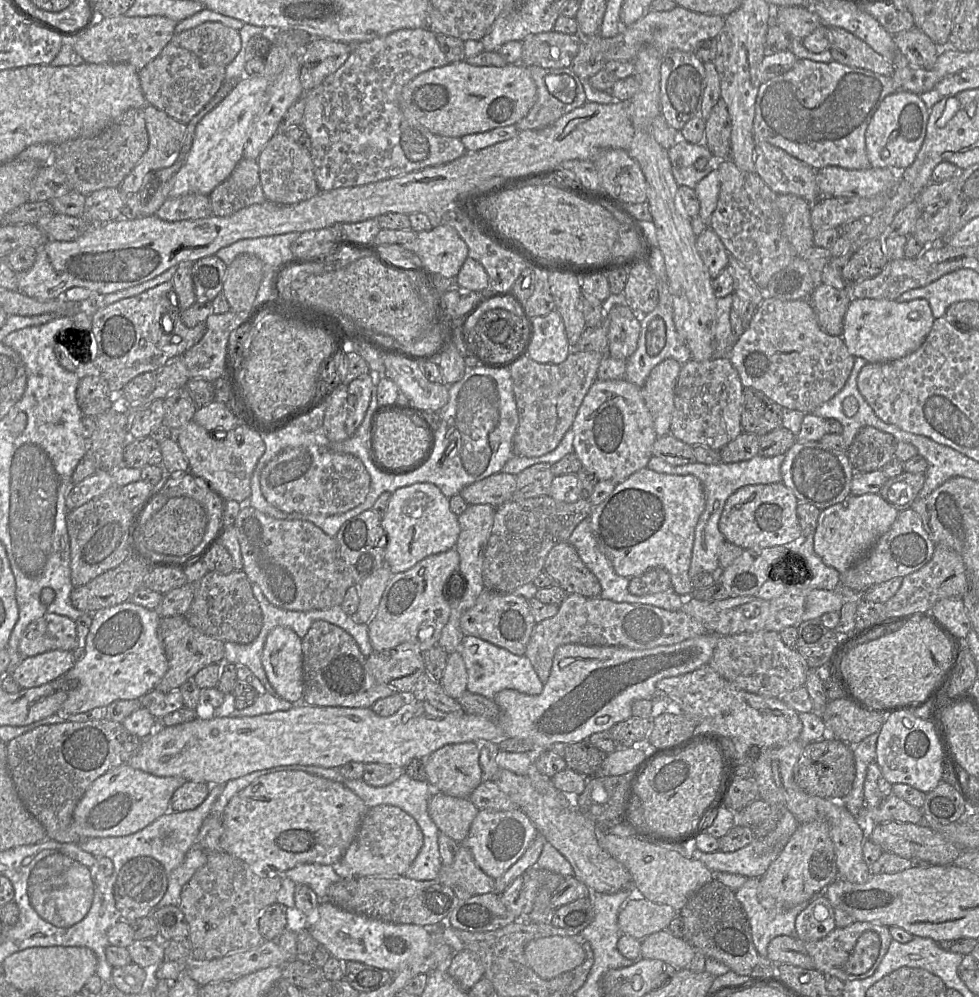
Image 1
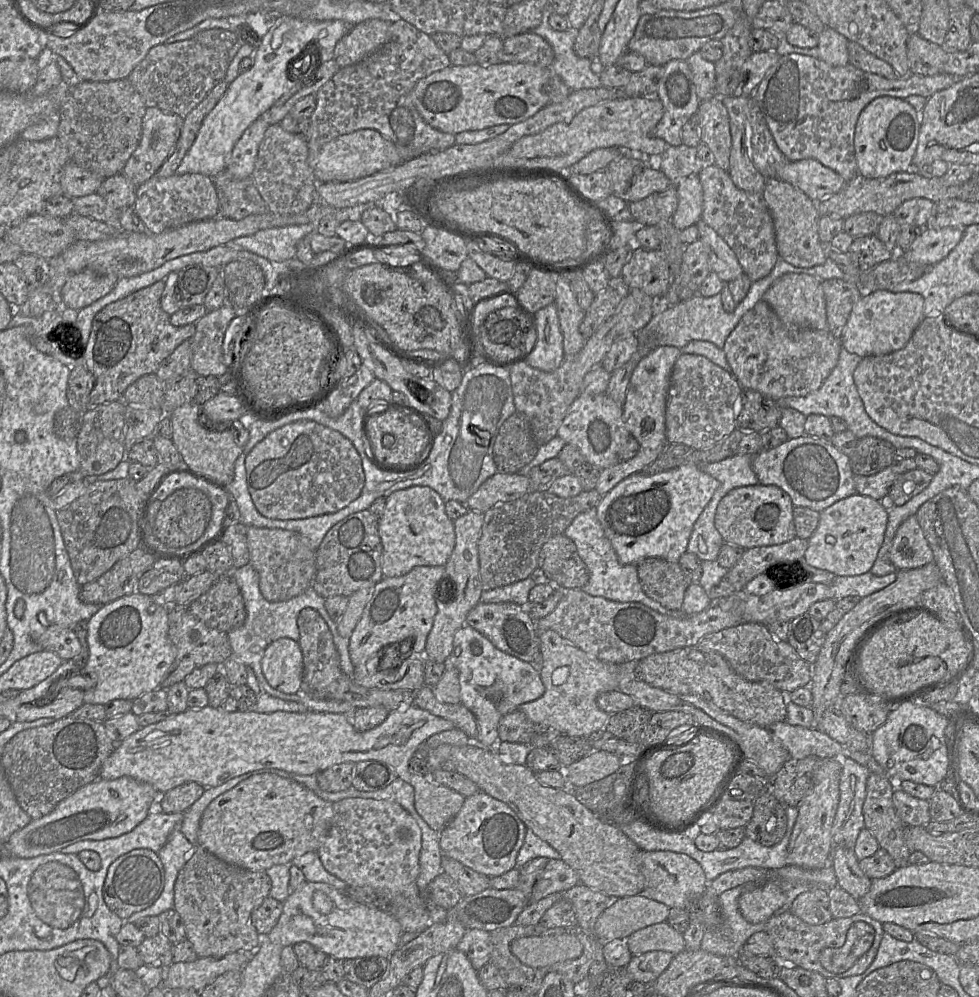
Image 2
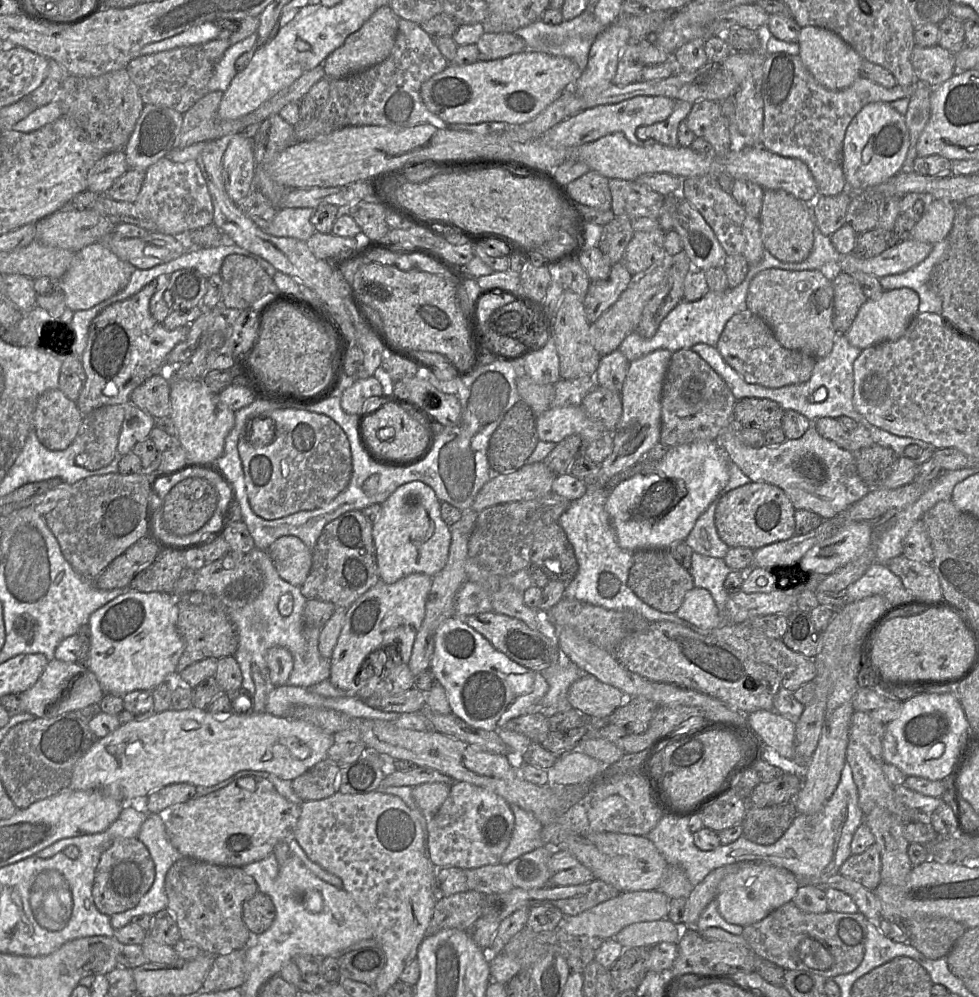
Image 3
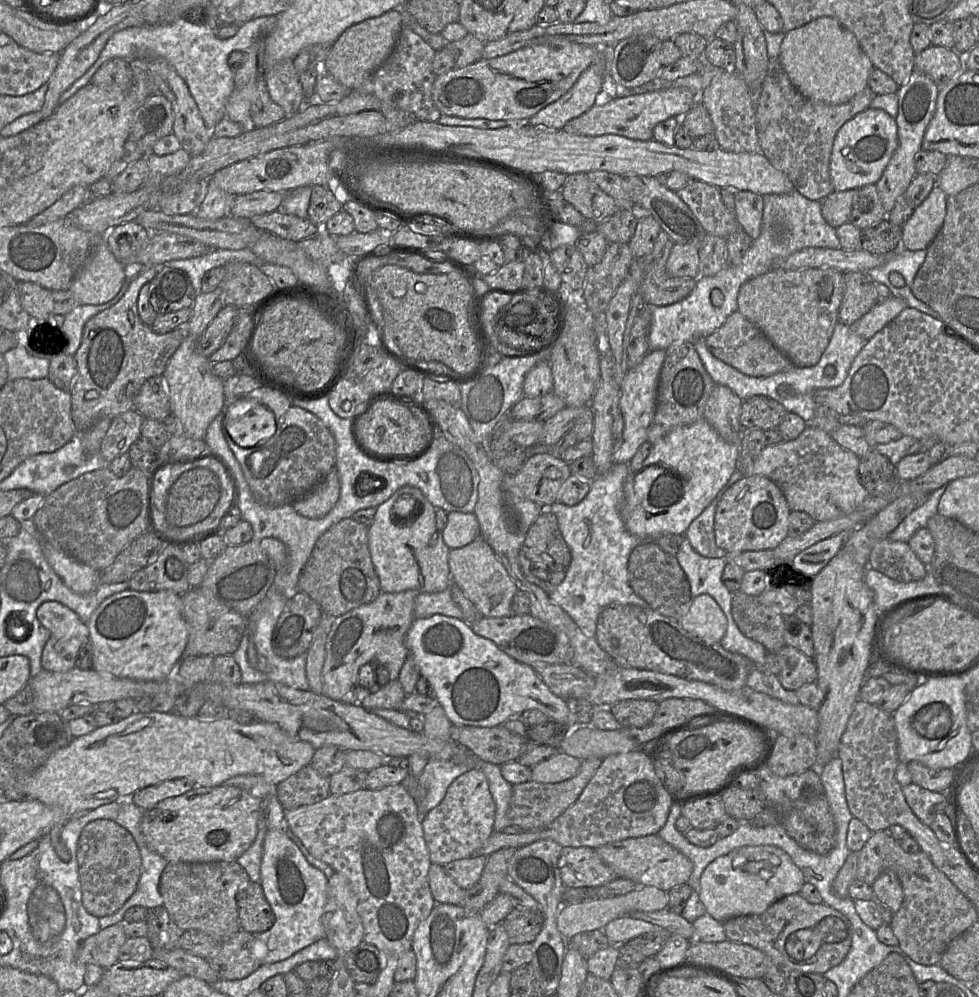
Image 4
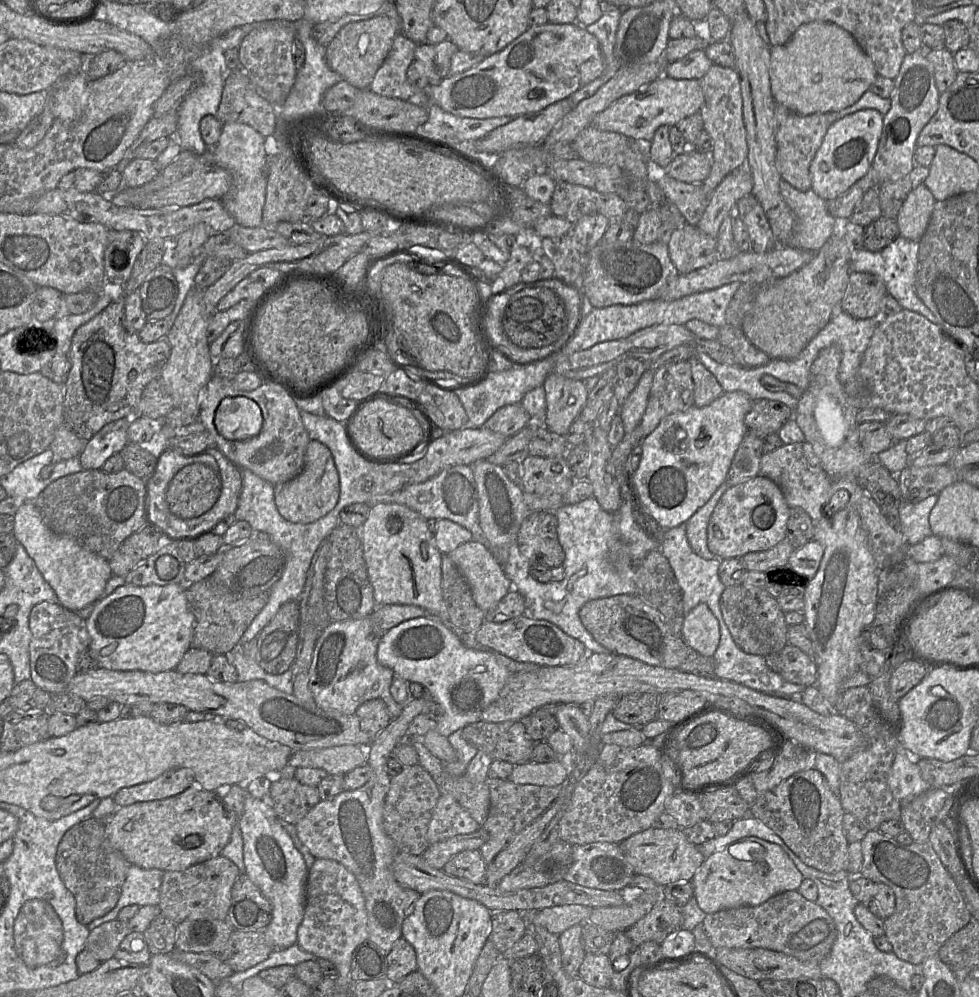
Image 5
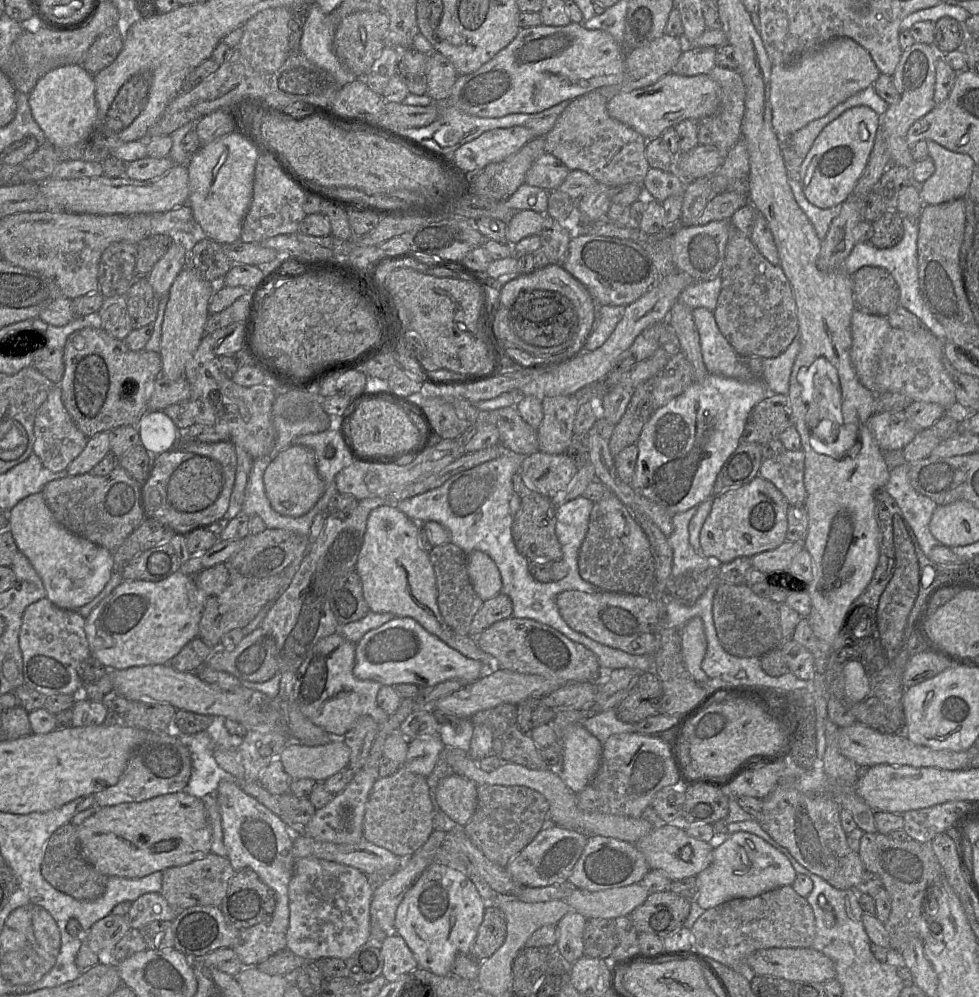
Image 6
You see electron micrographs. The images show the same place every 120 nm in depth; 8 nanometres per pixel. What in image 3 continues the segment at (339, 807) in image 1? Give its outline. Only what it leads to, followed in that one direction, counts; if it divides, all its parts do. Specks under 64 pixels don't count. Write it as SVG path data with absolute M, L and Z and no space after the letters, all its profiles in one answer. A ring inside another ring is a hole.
M248 776L220 790L174 804L158 815L165 823L170 842L182 857L219 866L243 867L266 858L277 843L295 839L300 813L300 805L280 795L271 782Z

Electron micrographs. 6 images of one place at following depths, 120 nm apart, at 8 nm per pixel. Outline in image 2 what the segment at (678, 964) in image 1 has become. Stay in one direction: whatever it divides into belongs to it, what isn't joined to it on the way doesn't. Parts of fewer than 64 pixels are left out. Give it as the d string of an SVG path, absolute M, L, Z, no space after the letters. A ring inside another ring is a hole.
M667 921L658 924L653 924L640 930L637 930L636 932L632 933L626 939L626 941L629 950L633 956L640 955L649 951L666 951L677 955L678 953L686 949L683 934L672 928Z

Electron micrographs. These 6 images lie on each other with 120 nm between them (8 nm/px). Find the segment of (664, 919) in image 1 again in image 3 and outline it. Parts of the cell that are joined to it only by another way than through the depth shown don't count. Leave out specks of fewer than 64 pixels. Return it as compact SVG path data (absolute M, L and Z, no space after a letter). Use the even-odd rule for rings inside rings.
M658 890L620 893L576 916L565 916L557 928L572 936L593 936L602 940L614 938L624 927L667 918L670 899Z

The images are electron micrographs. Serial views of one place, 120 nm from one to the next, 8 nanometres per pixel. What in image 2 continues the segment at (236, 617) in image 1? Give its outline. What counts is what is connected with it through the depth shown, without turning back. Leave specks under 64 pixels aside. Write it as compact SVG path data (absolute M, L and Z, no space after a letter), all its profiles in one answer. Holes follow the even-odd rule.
M232 574L220 577L188 609L207 627L226 633L242 627L247 617L243 597Z

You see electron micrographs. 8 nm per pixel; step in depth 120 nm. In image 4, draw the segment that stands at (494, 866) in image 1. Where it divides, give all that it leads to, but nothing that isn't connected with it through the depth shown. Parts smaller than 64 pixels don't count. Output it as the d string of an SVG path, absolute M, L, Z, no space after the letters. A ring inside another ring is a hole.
M473 767L466 771L465 773L461 774L458 778L456 778L448 787L446 794L443 798L443 800L440 802L439 805L431 809L423 818L423 835L424 840L426 842L426 846L429 851L430 859L432 863L439 864L439 865L445 865L449 862L460 860L464 858L469 858L472 856L479 855L480 848L486 843L486 841L489 839L491 834L494 832L494 821L495 821L495 803L493 801L492 795L489 791L488 787L488 781L484 774L484 772L479 767Z

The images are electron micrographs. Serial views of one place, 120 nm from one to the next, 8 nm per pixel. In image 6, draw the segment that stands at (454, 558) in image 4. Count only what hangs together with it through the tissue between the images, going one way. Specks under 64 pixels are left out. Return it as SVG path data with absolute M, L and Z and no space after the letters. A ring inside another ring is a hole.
M481 551L469 553L467 556L467 569L471 584L482 601L501 593L501 574L489 555Z

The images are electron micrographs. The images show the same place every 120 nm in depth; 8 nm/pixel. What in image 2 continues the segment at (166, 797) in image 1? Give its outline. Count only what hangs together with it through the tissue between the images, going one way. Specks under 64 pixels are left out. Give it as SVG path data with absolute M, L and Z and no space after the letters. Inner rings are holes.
M130 776L113 780L96 779L60 801L47 815L32 819L4 843L5 849L19 858L51 854L75 842L114 838L134 829L149 814L159 792L150 784Z

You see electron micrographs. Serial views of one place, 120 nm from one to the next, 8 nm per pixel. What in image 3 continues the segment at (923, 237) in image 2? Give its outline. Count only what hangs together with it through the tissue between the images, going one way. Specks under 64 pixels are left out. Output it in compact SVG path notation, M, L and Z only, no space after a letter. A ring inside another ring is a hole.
M908 238L872 258L860 258L853 253L841 254L840 267L845 273L862 271L877 278L900 274L922 262L933 245Z

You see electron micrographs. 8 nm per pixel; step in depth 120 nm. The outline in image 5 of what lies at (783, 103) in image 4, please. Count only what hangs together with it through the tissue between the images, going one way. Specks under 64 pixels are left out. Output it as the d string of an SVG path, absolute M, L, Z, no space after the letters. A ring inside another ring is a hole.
M775 104L774 129L777 146L776 167L782 180L800 191L812 189L810 165L829 127L836 121L829 121L828 113L799 115L782 104Z

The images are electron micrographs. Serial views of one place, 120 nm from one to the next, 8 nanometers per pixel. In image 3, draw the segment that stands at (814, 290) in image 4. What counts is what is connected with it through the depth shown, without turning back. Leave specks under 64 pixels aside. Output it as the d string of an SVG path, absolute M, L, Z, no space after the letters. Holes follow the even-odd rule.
M766 269L759 272L751 281L747 296L747 309L763 319L774 333L778 342L786 349L798 350L822 359L834 345L836 330L833 326L834 288L832 280L818 270Z

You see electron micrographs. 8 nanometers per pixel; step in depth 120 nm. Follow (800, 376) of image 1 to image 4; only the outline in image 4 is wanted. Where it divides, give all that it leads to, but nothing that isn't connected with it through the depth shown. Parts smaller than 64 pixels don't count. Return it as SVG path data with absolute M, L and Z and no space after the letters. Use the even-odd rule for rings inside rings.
M739 311L731 314L717 331L703 340L713 356L748 376L766 377L793 366L762 331Z

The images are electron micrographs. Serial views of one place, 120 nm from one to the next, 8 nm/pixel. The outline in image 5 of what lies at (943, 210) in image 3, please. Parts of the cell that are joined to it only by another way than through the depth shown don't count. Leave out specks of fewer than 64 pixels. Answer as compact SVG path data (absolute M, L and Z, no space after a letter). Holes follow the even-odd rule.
M925 184L913 188L896 218L900 236L919 242L927 229L935 202L933 194Z

